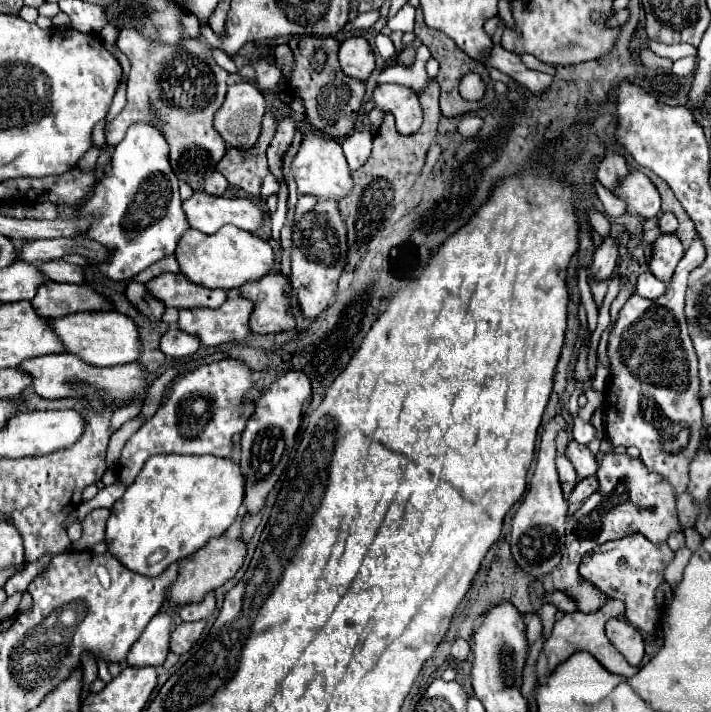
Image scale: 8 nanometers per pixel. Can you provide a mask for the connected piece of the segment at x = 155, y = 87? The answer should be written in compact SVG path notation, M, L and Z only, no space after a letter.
M123 28L119 48L131 60L131 72L127 78L127 104L107 126L107 144L117 146L133 122L149 120L151 106L153 122L161 124L165 138L169 140L169 160L173 164L173 172L177 172L177 178L187 184L201 186L227 150L225 140L213 126L213 116L223 104L227 92L223 78L227 78L229 72L217 66L211 56L211 48L203 38L187 38L185 44L173 48L149 44L137 30Z

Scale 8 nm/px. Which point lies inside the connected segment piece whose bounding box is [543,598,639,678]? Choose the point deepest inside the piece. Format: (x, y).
(576, 632)

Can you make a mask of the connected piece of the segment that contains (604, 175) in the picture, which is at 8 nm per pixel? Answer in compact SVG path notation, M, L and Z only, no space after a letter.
M607 152L607 156L603 158L603 162L599 164L597 170L597 180L607 188L613 190L615 186L619 186L619 182L629 174L629 166L625 162L625 158L621 154L613 154Z

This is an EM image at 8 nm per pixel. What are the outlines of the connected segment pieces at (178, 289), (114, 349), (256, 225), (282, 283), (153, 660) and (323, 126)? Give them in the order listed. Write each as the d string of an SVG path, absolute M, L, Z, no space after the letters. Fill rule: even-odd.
M169 272L153 278L147 284L147 288L149 292L153 292L153 296L163 300L167 306L175 308L197 308L197 306L219 308L227 298L227 290L203 288L199 284L193 284L183 274L169 274Z
M105 310L105 312L89 312L89 314L69 314L65 318L51 320L53 328L57 328L57 334L65 342L67 352L73 352L81 356L81 360L89 364L99 366L117 366L117 364L129 364L139 360L141 354L141 334L139 326L125 314L117 310Z
M195 192L189 200L183 202L183 208L191 228L201 230L203 234L215 234L225 224L257 232L265 222L265 212L249 198L223 198Z
M273 272L261 278L257 284L245 284L243 296L255 302L251 316L251 332L255 334L275 334L299 328L301 308L295 300L293 286L289 278L281 272Z
M163 608L143 630L137 644L127 654L127 664L133 668L145 668L145 666L163 666L167 654L169 654L169 634L171 634L171 622L173 622L175 610Z
M293 36L289 40L289 46L295 54L295 70L291 74L289 88L299 98L303 98L307 120L311 122L311 126L325 132L329 138L347 136L347 132L351 132L351 128L357 120L357 112L359 112L363 96L365 96L365 82L343 74L339 60L337 60L339 40L333 36ZM317 50L323 50L327 56L325 66L321 70L315 70L311 66Z

